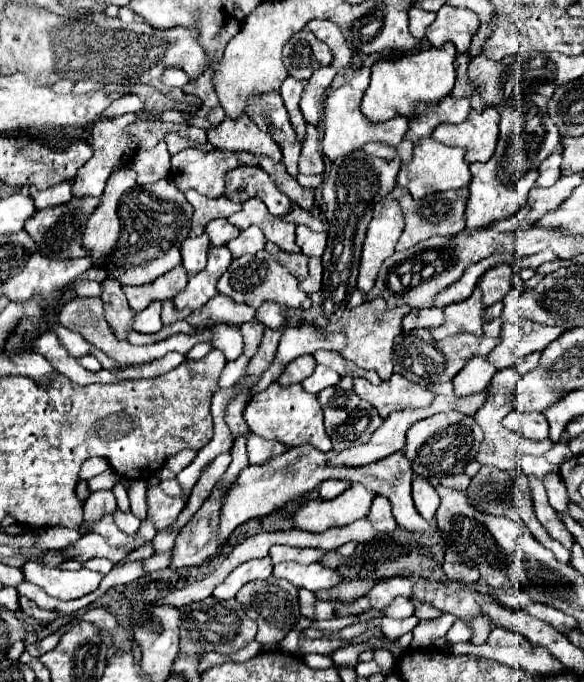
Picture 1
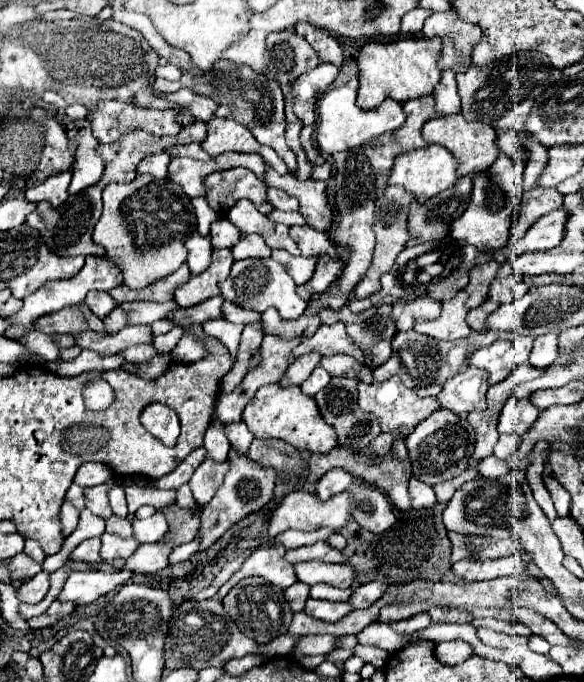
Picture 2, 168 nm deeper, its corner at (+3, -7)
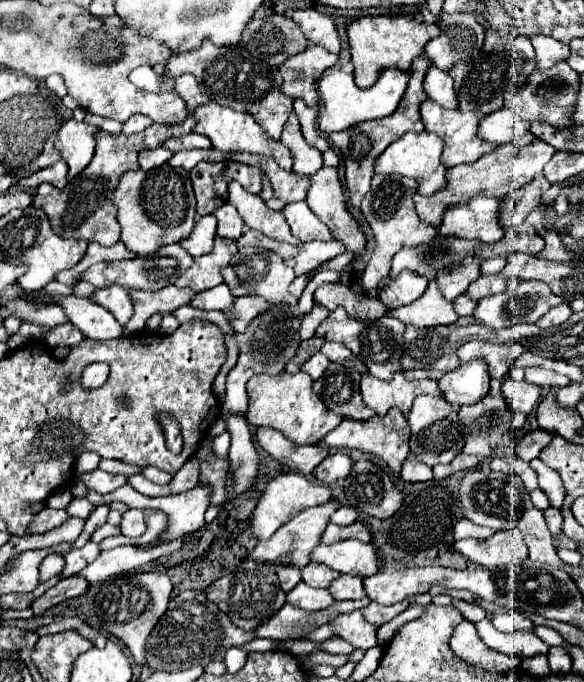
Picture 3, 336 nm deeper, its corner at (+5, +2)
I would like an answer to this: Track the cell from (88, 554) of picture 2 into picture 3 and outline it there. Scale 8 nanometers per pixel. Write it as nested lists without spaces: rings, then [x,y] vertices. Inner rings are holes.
[[[106,503],[106,505],[100,505],[100,507],[96,507],[96,509],[90,513],[90,517],[86,519],[84,531],[82,531],[82,535],[76,539],[74,547],[82,547],[82,545],[84,545],[84,543],[90,539],[90,535],[94,533],[94,529],[106,523],[106,515],[108,515],[108,511],[110,511],[110,507],[108,507],[108,503]]]

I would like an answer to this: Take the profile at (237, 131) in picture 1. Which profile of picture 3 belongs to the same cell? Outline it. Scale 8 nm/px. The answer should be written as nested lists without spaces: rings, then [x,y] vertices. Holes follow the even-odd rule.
[[[210,101],[202,107],[198,107],[194,111],[196,117],[196,125],[194,125],[194,133],[204,133],[206,137],[210,137],[212,147],[218,151],[244,151],[244,153],[256,153],[256,155],[272,155],[278,165],[286,171],[292,169],[292,153],[288,147],[282,145],[282,141],[274,141],[272,137],[266,135],[266,131],[256,123],[256,119],[250,113],[238,113],[230,107],[222,107],[216,101]]]

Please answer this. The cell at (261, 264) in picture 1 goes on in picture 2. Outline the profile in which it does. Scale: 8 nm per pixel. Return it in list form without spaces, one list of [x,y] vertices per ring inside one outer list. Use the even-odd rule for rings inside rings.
[[[248,258],[248,260],[234,262],[228,280],[220,284],[220,294],[226,300],[230,300],[232,304],[242,306],[242,308],[250,308],[250,310],[258,310],[258,312],[264,312],[268,308],[276,308],[280,312],[280,316],[286,320],[298,318],[306,310],[306,300],[302,300],[296,294],[294,280],[272,258]]]

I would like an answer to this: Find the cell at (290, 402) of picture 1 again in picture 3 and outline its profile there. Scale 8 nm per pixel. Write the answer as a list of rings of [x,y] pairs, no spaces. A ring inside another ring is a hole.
[[[286,371],[278,375],[258,375],[248,381],[248,397],[250,407],[246,419],[254,427],[274,427],[284,437],[292,439],[298,445],[306,443],[320,443],[340,421],[342,417],[328,411],[322,399],[312,391],[310,375],[298,371],[290,375]]]

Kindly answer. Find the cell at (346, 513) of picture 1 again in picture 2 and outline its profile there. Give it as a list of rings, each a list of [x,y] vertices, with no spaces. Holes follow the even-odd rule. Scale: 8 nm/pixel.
[[[290,492],[288,496],[284,496],[284,500],[278,504],[278,508],[272,512],[272,522],[270,522],[270,528],[268,528],[268,534],[270,534],[270,540],[290,528],[294,530],[318,530],[322,526],[328,526],[332,528],[334,532],[338,532],[340,528],[344,528],[348,524],[348,520],[352,518],[352,510],[350,510],[350,494],[348,492],[342,492],[342,494],[336,494],[328,500],[320,500],[316,494],[308,494],[308,492]]]

